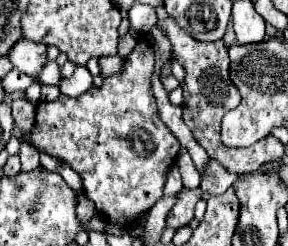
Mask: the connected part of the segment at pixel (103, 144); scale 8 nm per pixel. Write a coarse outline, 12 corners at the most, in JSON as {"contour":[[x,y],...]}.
{"contour":[[139,33],[119,75],[37,103],[33,143],[109,223],[161,199],[181,149]]}

